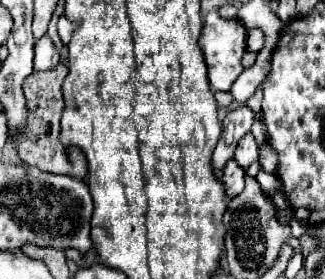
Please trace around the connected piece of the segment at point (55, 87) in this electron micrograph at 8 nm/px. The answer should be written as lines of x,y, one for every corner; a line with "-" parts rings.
57,65
47,71
33,71
23,84
23,92
27,99
27,127
25,127
25,137
21,139
21,149
17,149
21,161
25,165
37,167
45,173
53,175
69,175
69,177
79,177
85,179
87,175
87,161
81,149
77,147
63,147
57,141
59,135
59,119
63,113
62,85
67,75
67,66

